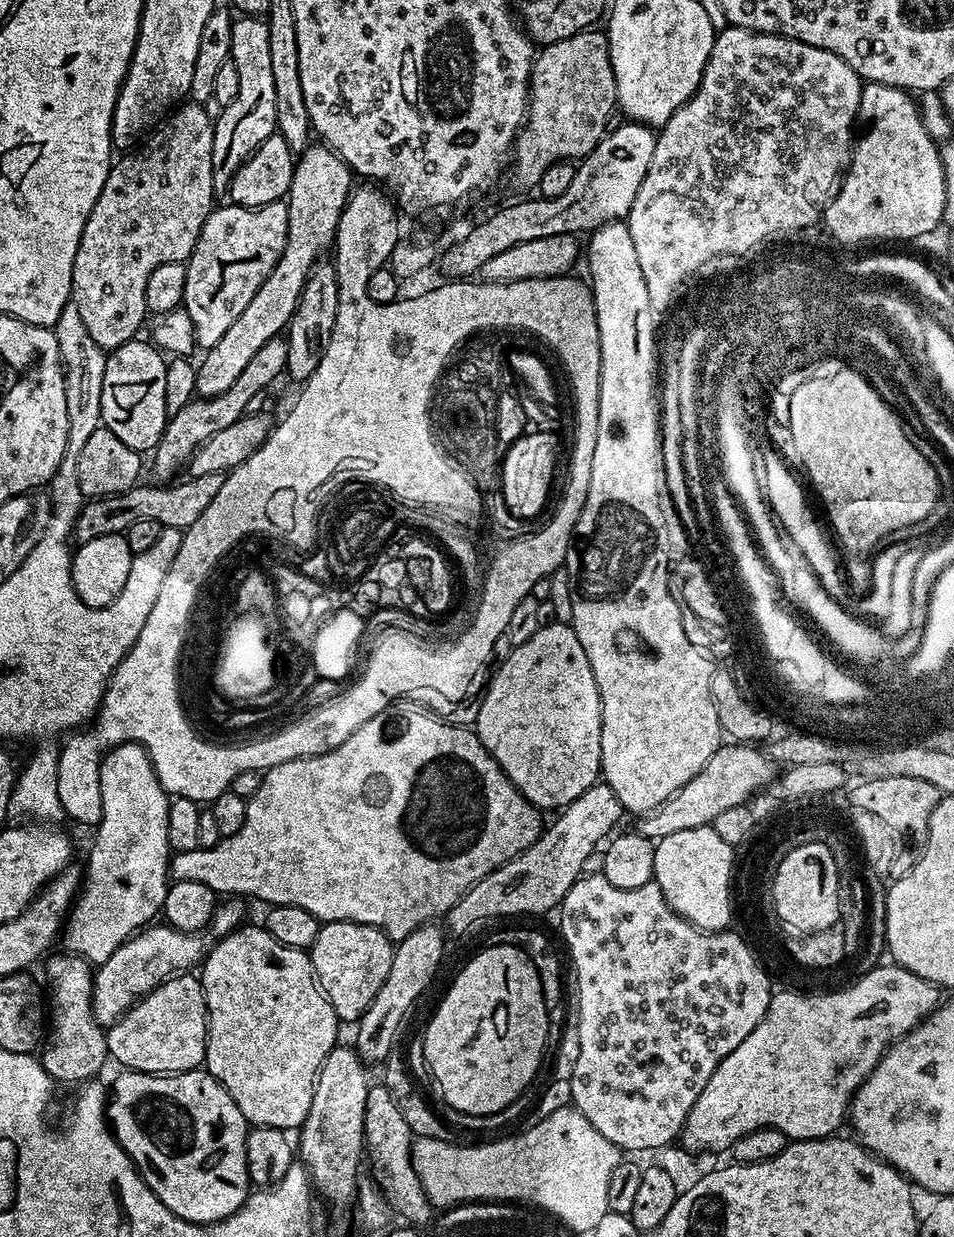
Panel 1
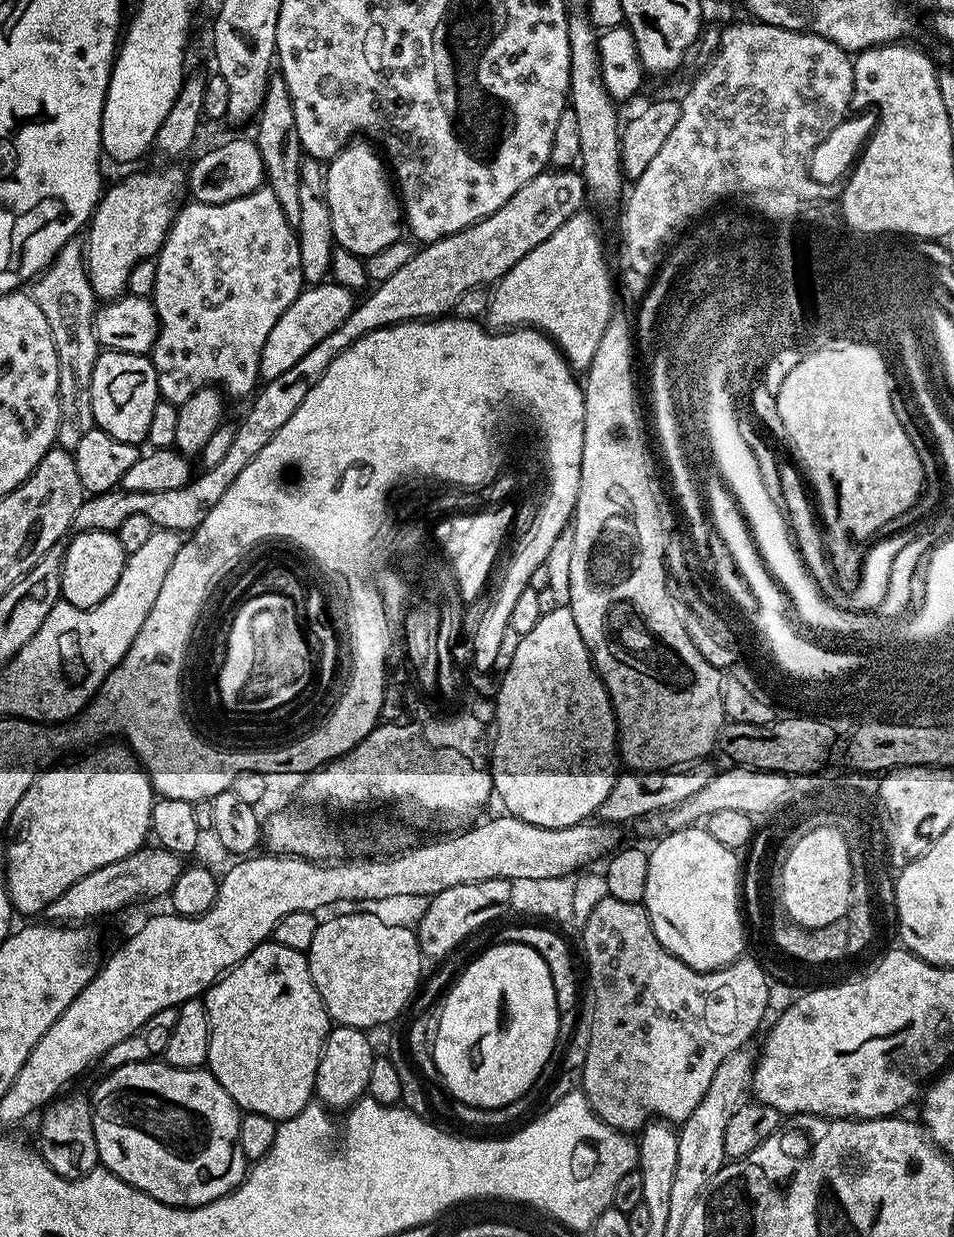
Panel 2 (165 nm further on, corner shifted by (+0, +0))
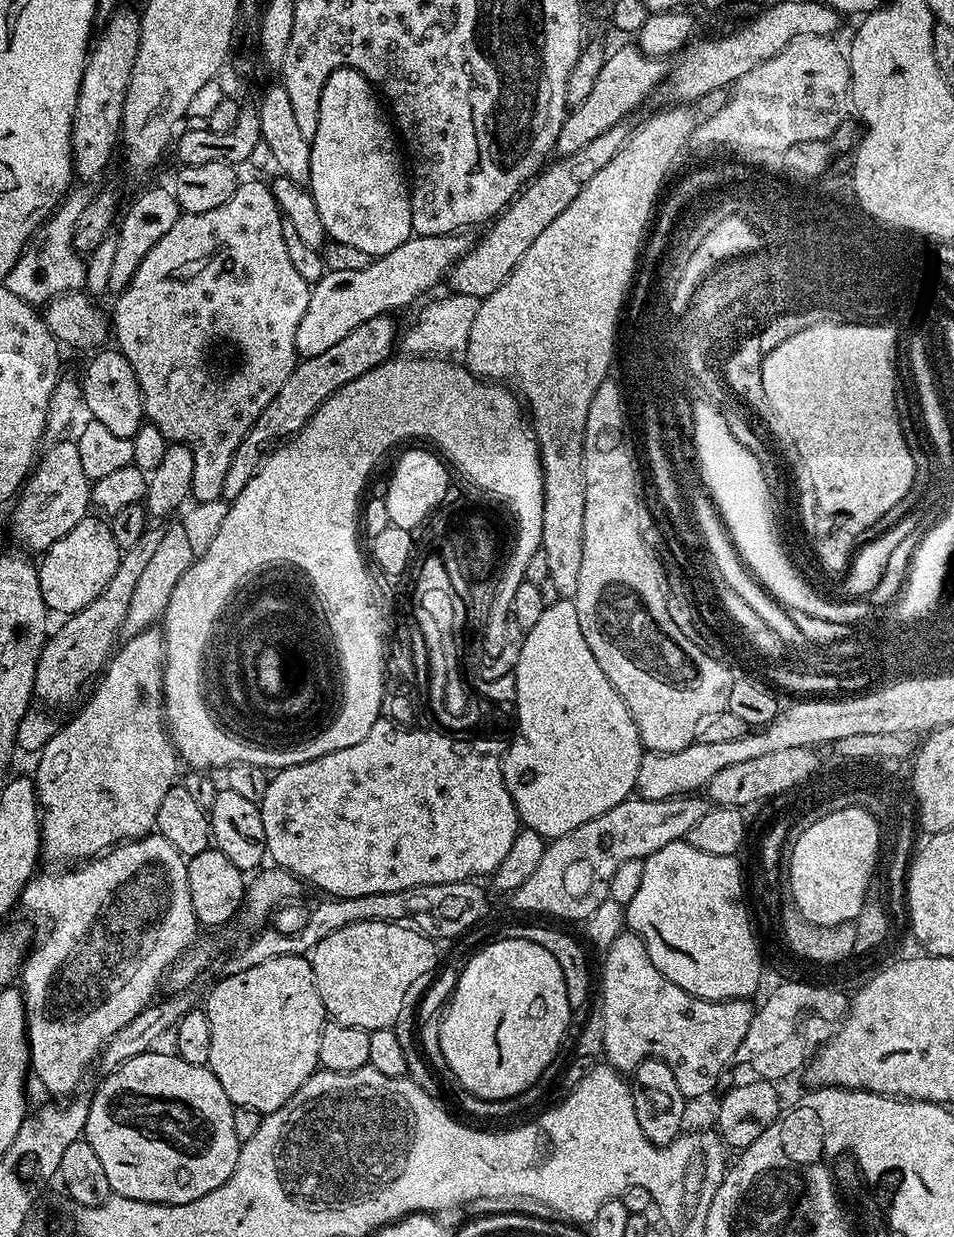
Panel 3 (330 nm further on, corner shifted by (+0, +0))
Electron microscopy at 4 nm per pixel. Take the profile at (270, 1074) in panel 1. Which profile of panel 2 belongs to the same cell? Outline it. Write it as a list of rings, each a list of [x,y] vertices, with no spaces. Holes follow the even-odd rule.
[[[265,942],[259,944],[249,956],[242,958],[233,968],[228,969],[203,997],[204,1008],[208,1012],[208,1059],[207,1067],[219,1084],[224,1087],[226,1094],[236,1103],[237,1108],[244,1112],[257,1112],[266,1114],[274,1121],[289,1120],[302,1111],[313,1099],[316,1091],[316,1071],[320,1054],[324,1050],[324,1039],[328,1037],[330,1031],[330,1017],[328,1011],[324,1009],[322,998],[310,978],[308,969],[308,957],[298,950],[290,950],[290,946],[278,946],[275,942]]]

